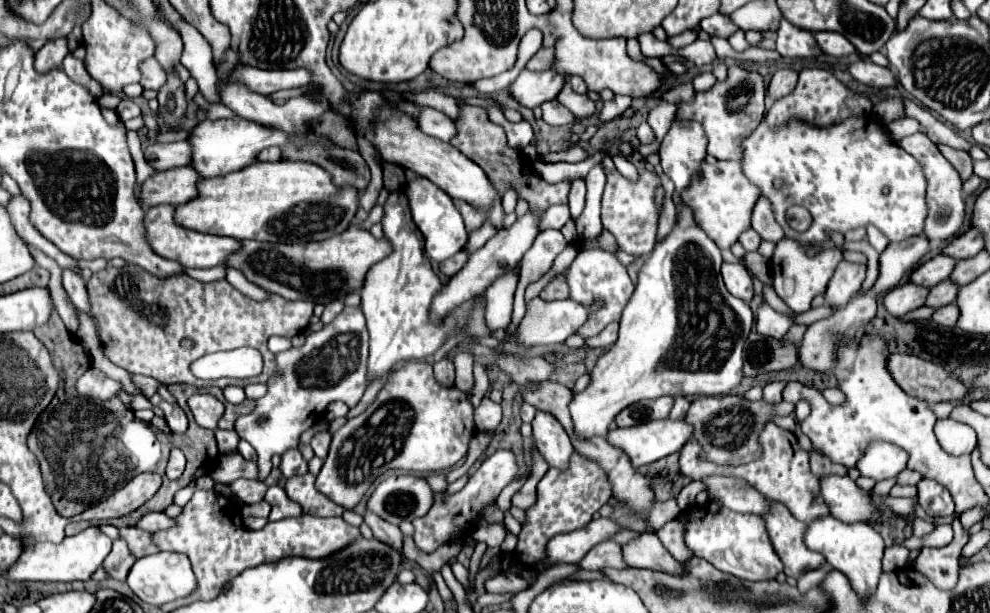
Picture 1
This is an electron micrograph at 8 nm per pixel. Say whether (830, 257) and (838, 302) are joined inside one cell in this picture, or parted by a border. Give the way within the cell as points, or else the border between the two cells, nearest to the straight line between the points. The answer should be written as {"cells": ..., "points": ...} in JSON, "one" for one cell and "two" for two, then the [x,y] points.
{"cells":"two","points":[[824,295],[829,280],[833,277],[835,270],[837,270],[838,268],[838,265],[842,261],[844,261],[846,257]]}

